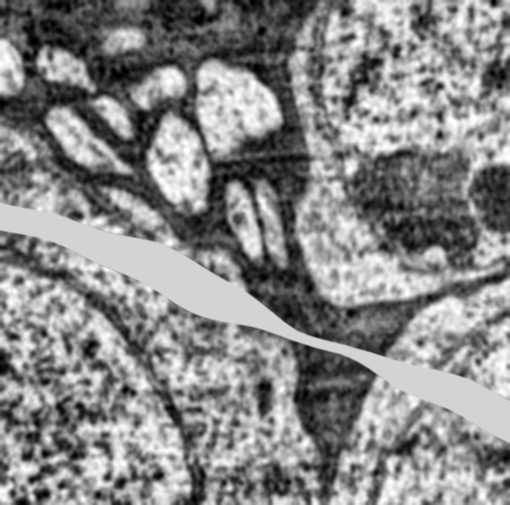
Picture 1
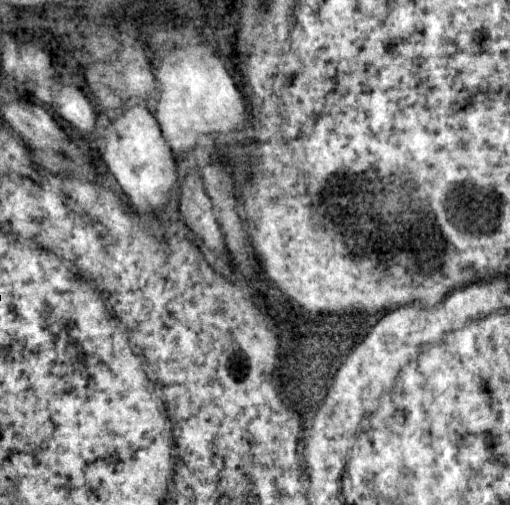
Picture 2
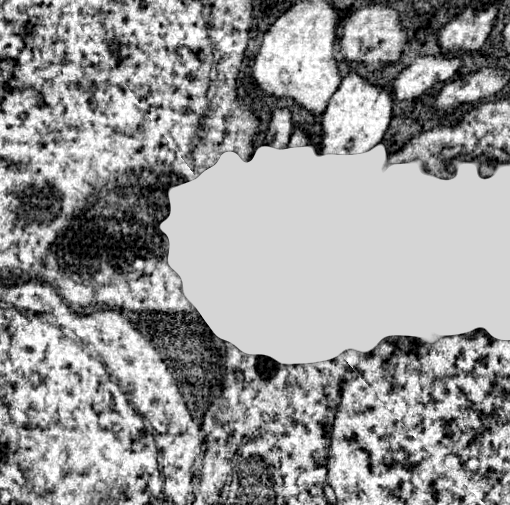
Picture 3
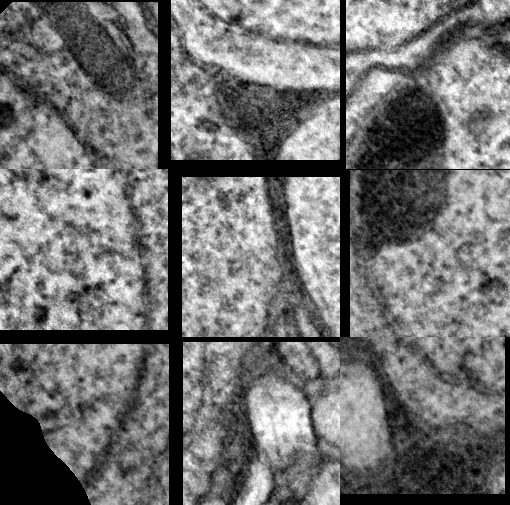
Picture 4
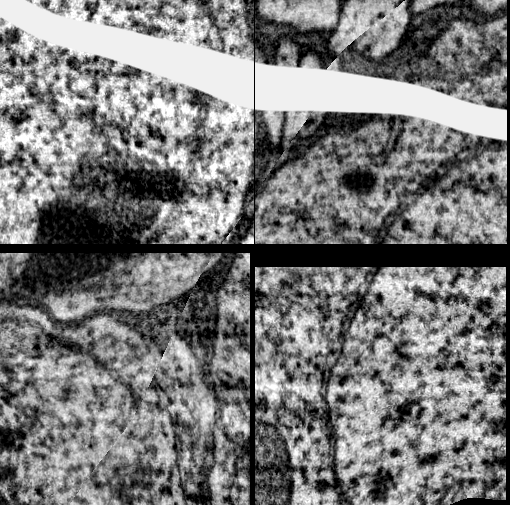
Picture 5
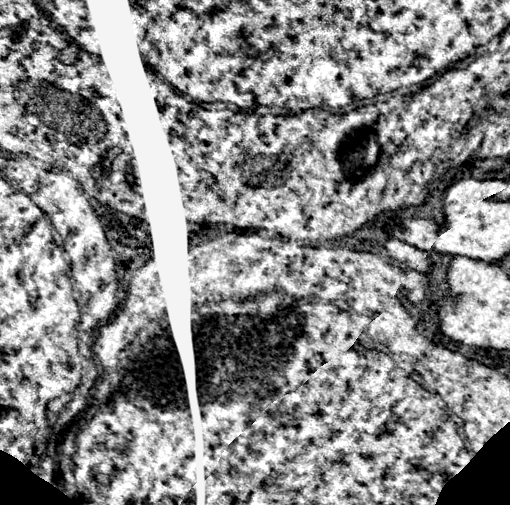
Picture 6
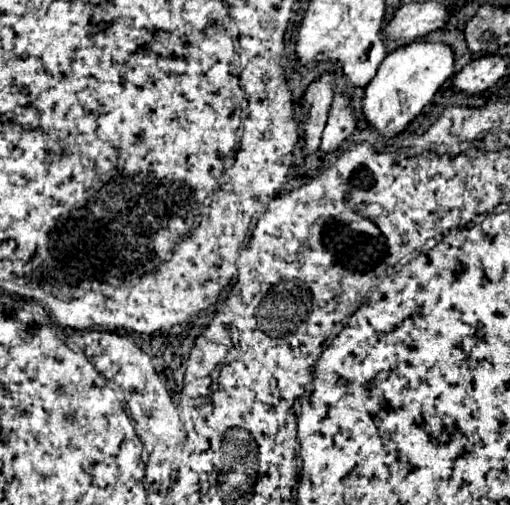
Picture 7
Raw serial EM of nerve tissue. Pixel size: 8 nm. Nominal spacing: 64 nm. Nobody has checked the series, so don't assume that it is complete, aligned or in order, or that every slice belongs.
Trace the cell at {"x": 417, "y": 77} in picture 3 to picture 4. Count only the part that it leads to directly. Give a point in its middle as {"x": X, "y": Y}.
{"x": 255, "y": 491}

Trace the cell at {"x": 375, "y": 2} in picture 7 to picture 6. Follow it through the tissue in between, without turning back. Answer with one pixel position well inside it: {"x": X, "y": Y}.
{"x": 488, "y": 305}

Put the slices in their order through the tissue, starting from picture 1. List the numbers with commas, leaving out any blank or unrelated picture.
1, 2, 3, 4, 5, 6, 7

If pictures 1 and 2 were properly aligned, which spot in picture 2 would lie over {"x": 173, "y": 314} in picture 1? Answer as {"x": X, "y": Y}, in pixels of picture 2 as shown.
{"x": 152, "y": 283}

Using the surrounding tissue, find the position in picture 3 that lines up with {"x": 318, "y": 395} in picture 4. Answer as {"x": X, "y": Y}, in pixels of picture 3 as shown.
{"x": 319, "y": 96}

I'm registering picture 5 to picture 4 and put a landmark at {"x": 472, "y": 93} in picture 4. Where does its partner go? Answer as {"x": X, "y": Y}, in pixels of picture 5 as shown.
{"x": 0, "y": 225}

